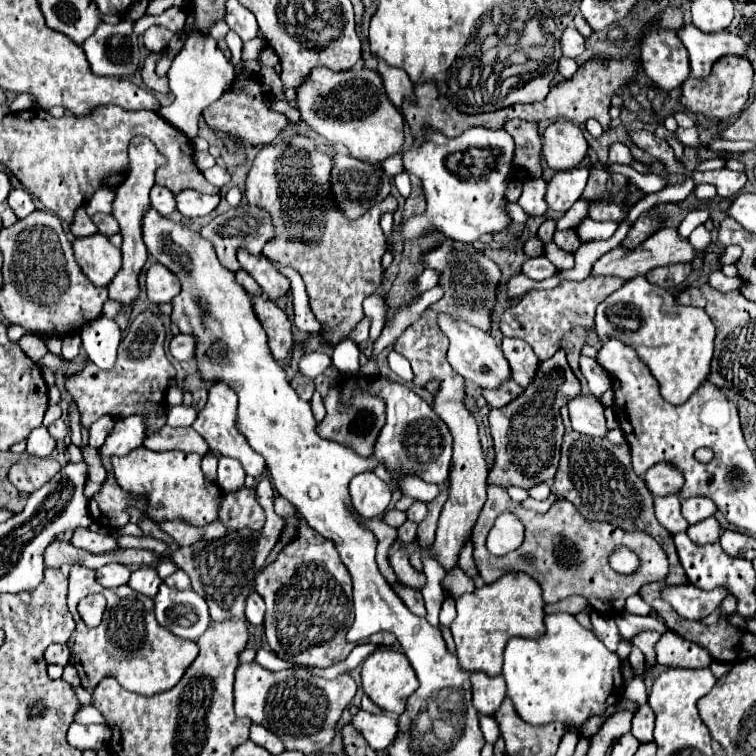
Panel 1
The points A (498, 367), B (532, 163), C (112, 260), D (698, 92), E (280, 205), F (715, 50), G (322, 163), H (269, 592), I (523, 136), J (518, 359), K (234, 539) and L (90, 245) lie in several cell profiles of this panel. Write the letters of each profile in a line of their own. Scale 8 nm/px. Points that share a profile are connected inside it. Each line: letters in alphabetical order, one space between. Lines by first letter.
A
B I
C L
D
E G
F
H
J
K

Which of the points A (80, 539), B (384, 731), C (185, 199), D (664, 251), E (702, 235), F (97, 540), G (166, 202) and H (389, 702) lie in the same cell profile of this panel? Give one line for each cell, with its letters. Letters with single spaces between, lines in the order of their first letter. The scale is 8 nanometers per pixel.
A F
B
C
D
E
G
H

